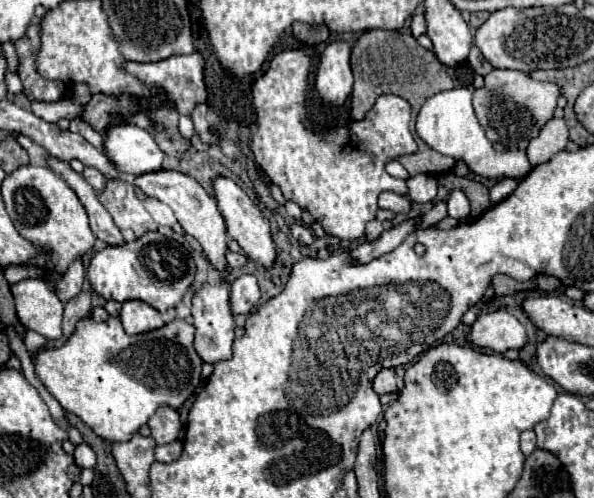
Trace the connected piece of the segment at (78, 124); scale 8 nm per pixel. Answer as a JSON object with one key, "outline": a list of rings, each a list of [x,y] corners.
{"outline":[[[73,119],[71,121],[71,127],[69,127],[73,133],[79,133],[81,137],[85,137],[93,147],[101,147],[103,149],[103,137],[87,123],[87,121],[83,121],[83,119]]]}

